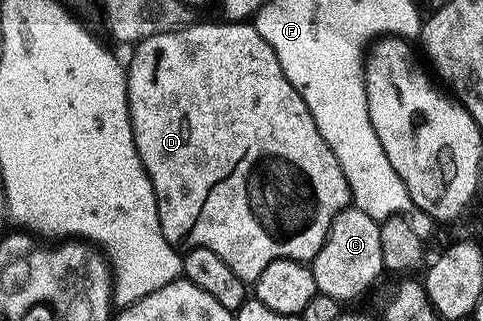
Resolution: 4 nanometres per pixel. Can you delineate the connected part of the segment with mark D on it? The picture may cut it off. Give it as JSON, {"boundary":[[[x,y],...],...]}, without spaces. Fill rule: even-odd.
{"boundary":[[[195,22],[188,28],[182,28],[178,32],[160,34],[156,38],[148,38],[142,44],[133,49],[134,57],[128,60],[126,85],[128,86],[128,98],[130,99],[130,121],[134,131],[136,150],[146,167],[146,173],[154,184],[156,198],[158,199],[158,213],[160,214],[160,226],[164,230],[164,238],[173,248],[186,250],[191,248],[203,248],[212,250],[232,266],[232,271],[247,284],[257,285],[260,274],[272,266],[277,260],[300,260],[313,262],[316,254],[324,250],[324,242],[332,230],[332,222],[343,210],[351,207],[350,183],[344,178],[344,170],[332,154],[328,142],[324,142],[324,134],[316,126],[304,98],[288,82],[284,70],[280,66],[280,58],[260,38],[257,27],[250,22],[221,22],[222,24],[201,24]]]}

